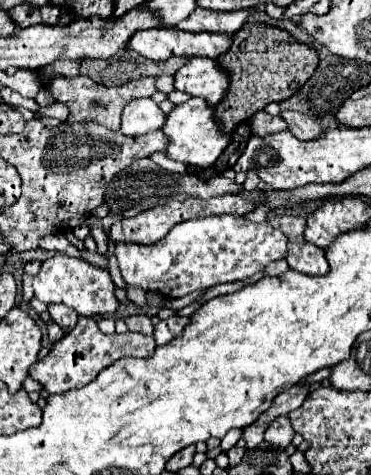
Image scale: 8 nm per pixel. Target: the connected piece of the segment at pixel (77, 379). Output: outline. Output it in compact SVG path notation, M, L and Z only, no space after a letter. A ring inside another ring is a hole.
M79 317L75 329L71 329L61 341L57 341L51 351L39 359L31 369L29 375L43 385L47 393L65 393L71 389L79 389L89 385L101 369L115 363L121 357L149 357L155 351L155 339L141 333L113 333L105 335L99 331L97 321L93 317Z

